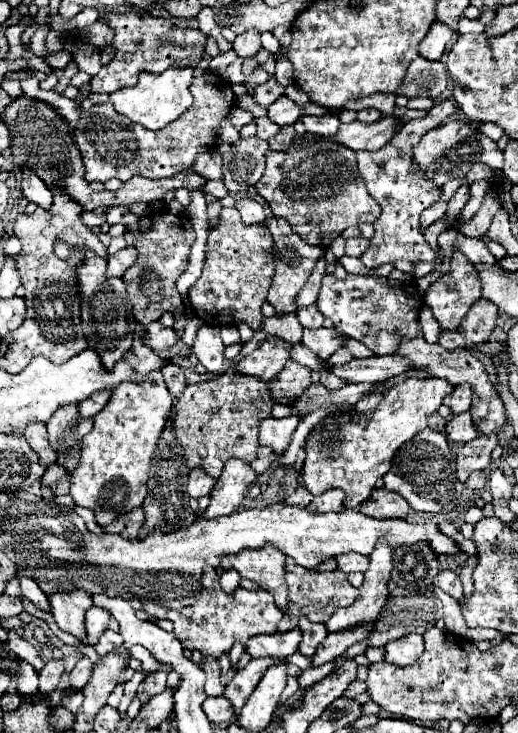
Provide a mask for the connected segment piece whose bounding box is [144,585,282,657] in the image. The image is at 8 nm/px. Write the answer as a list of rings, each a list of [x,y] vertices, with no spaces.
[[[220,585],[206,587],[198,601],[192,607],[182,609],[168,609],[168,607],[156,607],[154,603],[144,603],[144,611],[150,617],[168,619],[174,623],[174,635],[182,641],[186,649],[198,649],[204,653],[204,657],[220,657],[222,653],[230,651],[230,647],[240,641],[246,647],[246,641],[258,633],[276,633],[276,625],[282,619],[282,611],[276,607],[274,597],[270,593],[258,589],[258,591],[246,591],[238,589],[234,597],[228,597]]]

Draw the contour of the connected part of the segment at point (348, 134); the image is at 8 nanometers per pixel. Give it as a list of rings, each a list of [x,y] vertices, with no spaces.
[[[394,115],[382,117],[380,121],[374,121],[368,125],[360,121],[352,121],[348,125],[340,125],[338,143],[346,145],[352,151],[358,151],[358,149],[378,151],[394,137],[398,129],[400,129],[400,121]]]

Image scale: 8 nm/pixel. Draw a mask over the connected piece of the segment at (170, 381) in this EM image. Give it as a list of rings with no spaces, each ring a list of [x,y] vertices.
[[[170,363],[170,365],[166,365],[166,369],[162,369],[162,375],[164,375],[166,387],[170,389],[170,393],[174,397],[180,397],[182,391],[186,389],[186,377],[184,377],[182,367],[176,363]]]

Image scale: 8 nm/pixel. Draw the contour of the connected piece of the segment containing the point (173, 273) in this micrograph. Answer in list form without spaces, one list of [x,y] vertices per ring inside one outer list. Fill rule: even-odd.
[[[108,207],[106,211],[108,225],[116,225],[124,221],[126,233],[124,239],[128,247],[136,247],[138,259],[134,265],[124,273],[124,283],[128,291],[128,299],[132,303],[132,313],[144,325],[158,321],[164,311],[176,311],[182,299],[176,291],[176,279],[188,267],[190,247],[196,239],[192,223],[186,215],[170,215],[170,213],[154,213],[150,217],[132,215],[128,207]]]

